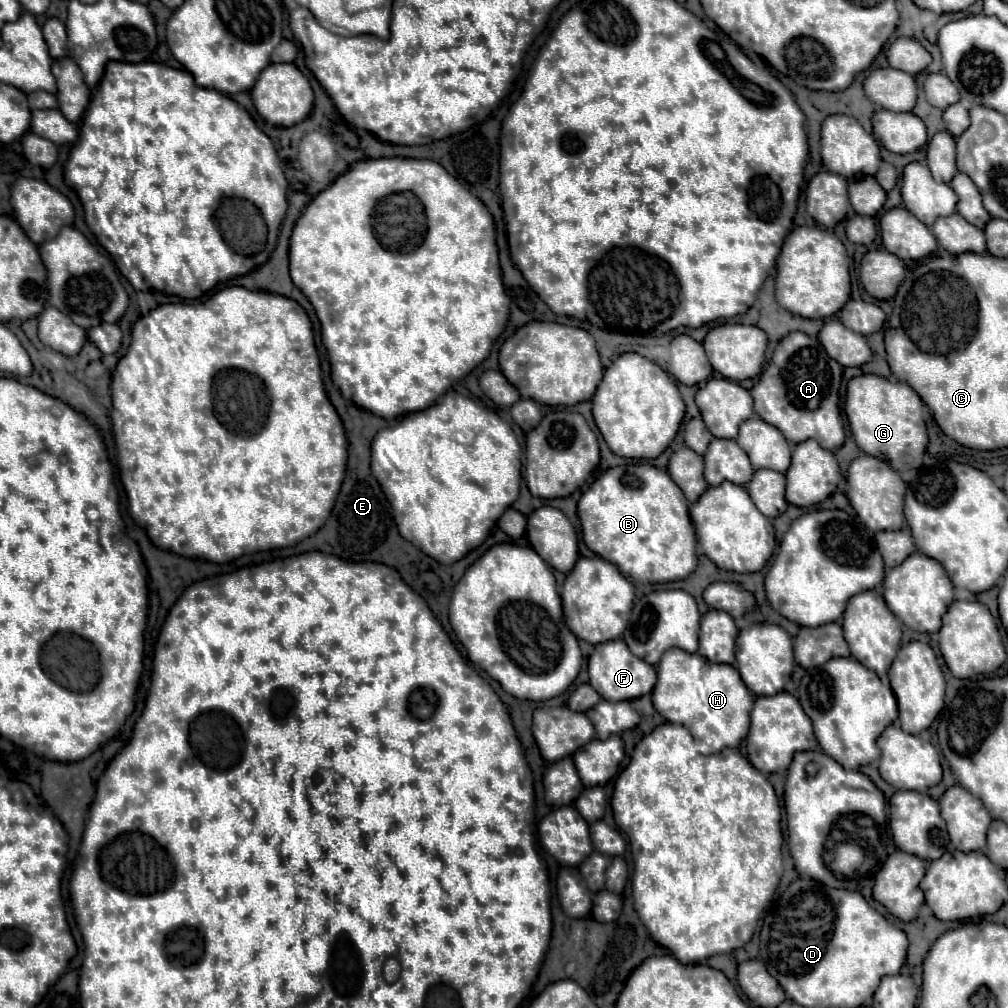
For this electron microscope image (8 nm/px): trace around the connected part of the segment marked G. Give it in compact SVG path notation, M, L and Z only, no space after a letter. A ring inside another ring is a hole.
M862 374L848 382L844 412L856 444L870 456L884 454L890 466L898 472L922 466L922 454L928 444L922 410L924 404L920 396L908 384L880 378L876 374Z

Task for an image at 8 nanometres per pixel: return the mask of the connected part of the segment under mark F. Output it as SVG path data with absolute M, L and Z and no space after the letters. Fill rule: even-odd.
M622 638L594 646L594 652L588 660L588 676L590 676L590 686L604 700L634 700L634 698L640 698L644 694L650 694L654 684L656 684L654 666L650 666L642 658L634 656L626 648Z

